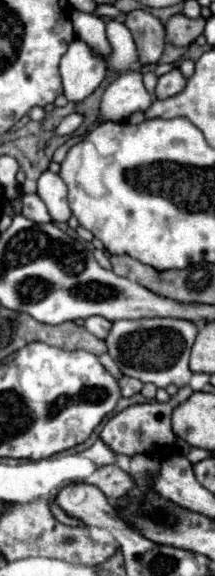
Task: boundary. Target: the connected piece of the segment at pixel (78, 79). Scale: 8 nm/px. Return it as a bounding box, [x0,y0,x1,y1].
[60,40,106,102]

